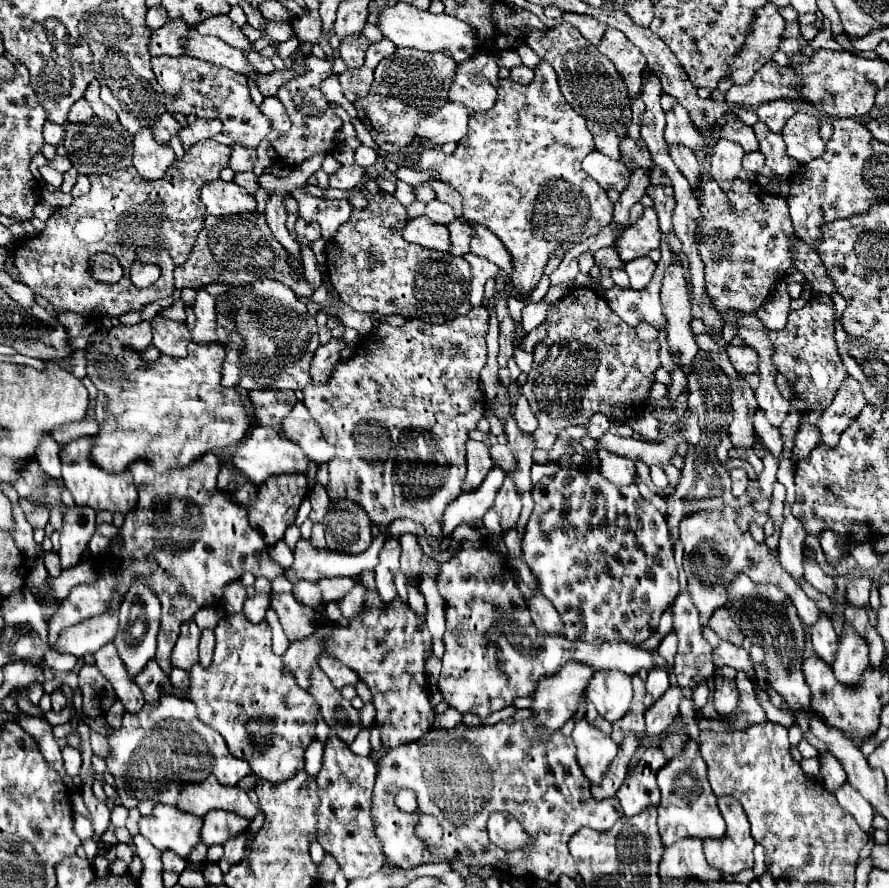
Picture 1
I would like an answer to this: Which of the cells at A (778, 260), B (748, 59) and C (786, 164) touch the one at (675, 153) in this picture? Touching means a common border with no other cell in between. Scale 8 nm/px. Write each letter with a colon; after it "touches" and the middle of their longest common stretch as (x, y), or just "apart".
A: touches (699, 184)
B: apart
C: apart

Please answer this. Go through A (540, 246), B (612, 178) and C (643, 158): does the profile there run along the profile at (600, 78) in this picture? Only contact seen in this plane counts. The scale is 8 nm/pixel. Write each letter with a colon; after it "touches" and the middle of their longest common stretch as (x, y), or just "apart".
A: touches (569, 102)
B: touches (606, 155)
C: touches (619, 146)

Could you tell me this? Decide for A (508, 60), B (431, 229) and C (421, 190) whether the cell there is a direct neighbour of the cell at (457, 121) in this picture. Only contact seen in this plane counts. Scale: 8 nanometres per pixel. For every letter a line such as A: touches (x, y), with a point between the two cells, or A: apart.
A: apart
B: apart
C: apart

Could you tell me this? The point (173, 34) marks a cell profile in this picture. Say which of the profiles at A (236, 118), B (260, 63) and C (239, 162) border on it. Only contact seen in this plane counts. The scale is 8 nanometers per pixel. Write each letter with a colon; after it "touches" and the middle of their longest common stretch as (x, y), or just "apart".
A: touches (168, 55)
B: apart
C: apart

